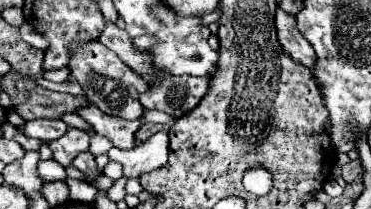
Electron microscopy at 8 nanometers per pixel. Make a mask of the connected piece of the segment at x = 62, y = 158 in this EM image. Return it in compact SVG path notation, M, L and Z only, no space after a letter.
M67 129L67 133L55 141L47 143L53 151L53 159L57 163L61 163L63 167L71 165L71 157L75 157L75 153L87 151L89 149L89 135L81 129Z

